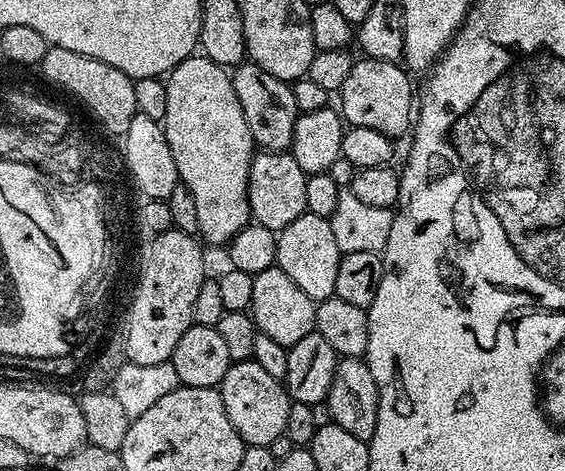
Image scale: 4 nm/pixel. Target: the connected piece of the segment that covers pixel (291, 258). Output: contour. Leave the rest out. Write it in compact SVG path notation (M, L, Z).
M312 214L301 215L292 221L278 236L277 266L296 281L296 285L303 293L308 293L317 304L325 299L335 298L336 272L340 270L342 250L336 245L336 237L332 234L332 225L329 219L316 217Z

